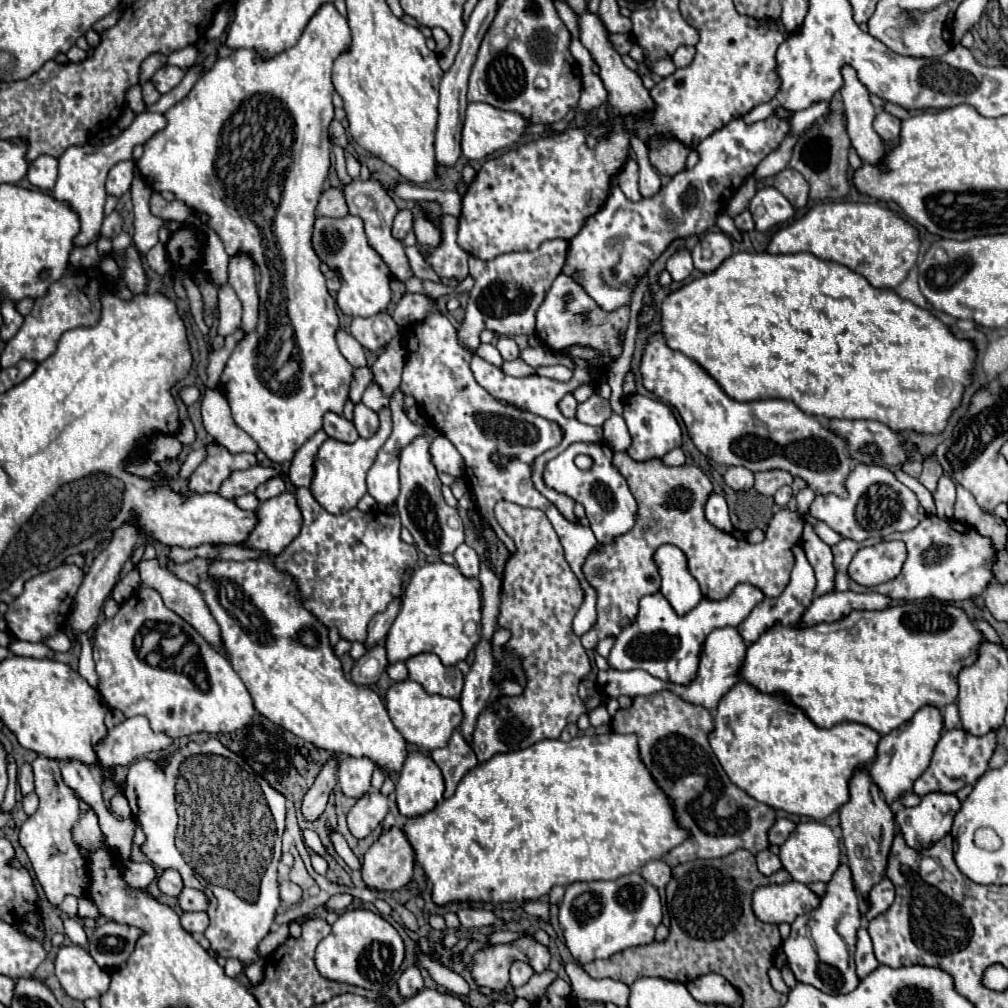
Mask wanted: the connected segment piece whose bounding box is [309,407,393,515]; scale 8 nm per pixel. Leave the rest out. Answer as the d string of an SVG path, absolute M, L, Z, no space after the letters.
M385 407L379 411L379 419L381 419L381 427L379 431L369 437L369 439L357 439L355 443L341 443L335 439L327 439L315 459L313 459L313 481L311 481L311 495L315 497L315 501L327 509L333 515L345 513L349 509L353 509L357 505L357 501L367 493L367 485L365 485L365 475L369 471L369 467L373 465L377 451L381 449L381 445L387 441L387 437L391 435L391 409Z

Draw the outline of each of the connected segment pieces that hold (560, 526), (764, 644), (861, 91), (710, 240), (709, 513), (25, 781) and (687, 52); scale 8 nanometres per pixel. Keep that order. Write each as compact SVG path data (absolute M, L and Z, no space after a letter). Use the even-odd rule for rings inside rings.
M427 317L423 323L415 323L405 327L405 349L407 349L407 361L403 369L403 381L401 381L401 391L405 395L413 395L417 407L423 411L425 419L441 431L463 455L465 459L465 479L471 487L473 499L475 499L475 509L481 513L481 517L495 529L497 537L505 541L505 547L515 553L516 547L503 527L497 523L493 515L493 507L497 501L511 501L521 507L535 507L541 509L547 519L551 521L555 533L561 539L561 545L565 549L565 559L571 567L571 571L577 575L581 589L583 589L583 605L579 607L575 619L573 619L573 633L583 635L589 631L589 625L593 625L597 613L595 613L595 593L593 587L585 581L581 573L581 565L585 557L597 547L597 539L593 537L593 531L589 527L581 527L579 523L567 521L559 509L543 497L533 481L531 481L531 471L533 471L533 459L553 447L557 447L563 439L563 433L557 423L547 421L543 417L537 417L535 413L521 411L513 405L501 403L481 385L477 385L469 361L471 353L467 349L461 349L457 343L457 329L451 323L427 323ZM499 453L503 457L509 457L511 461L499 469L491 455Z
M925 599L881 611L851 611L851 615L841 621L819 623L807 629L799 629L797 625L775 625L747 647L747 657L739 675L763 693L785 693L785 697L801 707L817 727L855 721L887 735L925 705L941 709L955 703L959 691L957 675L963 667L977 661L977 651L983 641L983 633L973 627L963 609L937 599Z
M845 65L843 77L845 85L841 89L841 97L845 105L847 135L851 139L851 145L857 149L861 161L879 163L889 147L873 129L875 109L869 101L869 91L865 85L861 85L861 81L857 81L857 75L853 69L849 69L849 65Z
M711 231L693 249L695 269L699 269L701 273L711 273L731 255L731 251L731 239L725 233Z
M713 493L705 505L705 517L709 523L713 523L715 527L719 527L721 531L733 533L735 527L729 521L729 511L727 511L727 503L723 499L723 495Z
M29 763L21 765L19 767L19 775L17 775L17 781L19 781L19 787L21 787L21 793L27 795L33 791L33 769Z
M679 47L673 55L673 63L677 67L687 67L695 57L695 47Z

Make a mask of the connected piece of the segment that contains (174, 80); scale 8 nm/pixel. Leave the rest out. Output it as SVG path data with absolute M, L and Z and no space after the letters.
M165 65L151 77L151 81L153 81L153 85L157 87L159 93L169 93L171 89L175 89L181 83L183 75L185 75L183 69L173 67L173 65Z

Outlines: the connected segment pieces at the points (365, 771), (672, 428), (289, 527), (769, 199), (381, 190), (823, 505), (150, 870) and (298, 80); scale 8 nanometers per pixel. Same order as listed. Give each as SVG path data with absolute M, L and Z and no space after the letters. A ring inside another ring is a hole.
M345 757L339 765L337 785L347 797L363 797L371 791L371 773L375 765L365 757Z
M637 393L627 395L623 399L623 419L631 433L631 447L627 453L635 461L649 461L653 457L663 457L667 451L681 447L681 427L675 415L671 413L671 409L661 401L655 401L651 397L643 397Z
M281 493L257 507L257 525L241 545L245 549L279 555L301 531L301 511L293 493Z
M763 187L755 193L749 203L749 213L753 215L757 231L769 231L795 215L791 203L773 187Z
M355 179L351 185L343 187L343 193L345 193L347 205L349 205L349 213L363 219L363 227L365 227L367 241L369 241L369 245L381 255L381 259L385 261L385 265L389 267L389 271L391 271L399 281L411 279L411 277L413 277L413 271L411 271L409 259L407 259L407 255L405 255L403 243L397 241L397 239L393 239L393 235L391 235L391 223L393 223L393 217L397 215L397 209L395 209L393 199L389 197L387 189L383 187L383 183L377 181L377 179L369 179L369 181L359 181L359 179Z
M855 465L845 481L847 497L835 493L817 495L809 507L809 513L827 523L841 537L853 541L865 541L871 537L885 537L895 531L909 531L925 519L925 509L919 505L913 491L895 479L895 475L879 465Z
M127 861L123 865L123 875L129 887L147 887L157 877L155 867L151 863L135 863L135 861Z
M323 3L319 7L319 11L309 19L299 43L279 55L275 55L269 61L261 61L257 59L257 55L253 51L247 49L239 49L233 51L229 57L219 59L211 71L207 71L205 75L199 77L199 81L193 85L193 89L179 101L175 103L167 113L167 125L157 131L149 141L145 141L143 149L143 157L137 161L143 179L147 181L147 185L153 191L169 191L175 195L175 199L183 201L191 211L195 211L197 215L205 213L209 217L209 225L215 229L215 233L221 237L227 255L239 255L245 253L249 255L261 269L261 283L259 283L259 325L255 329L255 333L245 335L235 351L231 353L223 375L221 375L221 385L225 389L225 397L231 405L233 411L233 419L235 423L259 443L259 449L273 461L273 463L285 463L291 461L295 457L295 451L311 437L315 435L321 427L323 427L323 415L329 411L337 411L337 415L343 415L343 405L349 399L349 385L353 379L353 367L349 365L349 361L341 355L341 351L337 349L337 341L335 341L335 331L339 329L339 321L337 321L337 303L331 297L331 293L325 287L325 277L319 269L321 259L317 257L313 245L311 245L311 235L313 235L313 225L315 225L315 209L317 209L317 201L321 197L323 191L323 183L325 177L329 173L329 165L331 165L331 139L329 139L329 121L333 119L333 103L331 103L331 95L335 93L335 87L331 83L331 67L333 61L343 55L351 45L351 31L347 25L347 19L339 15L339 11L333 7L333 3ZM237 135L237 141L231 145L231 139Z

